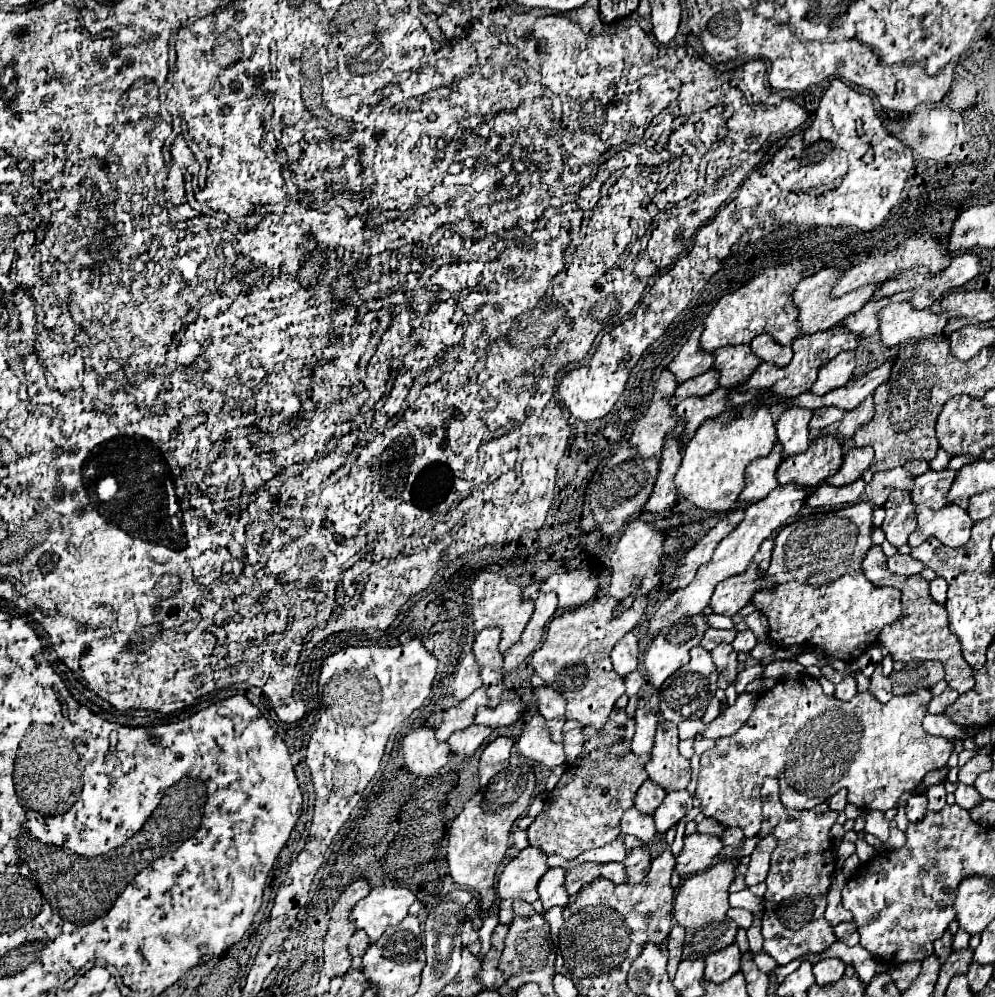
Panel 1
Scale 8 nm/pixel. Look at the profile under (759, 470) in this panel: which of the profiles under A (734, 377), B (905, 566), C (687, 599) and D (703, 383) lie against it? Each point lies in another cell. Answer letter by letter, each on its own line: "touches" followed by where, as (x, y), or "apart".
A: apart
B: apart
C: touches (758, 501)
D: apart

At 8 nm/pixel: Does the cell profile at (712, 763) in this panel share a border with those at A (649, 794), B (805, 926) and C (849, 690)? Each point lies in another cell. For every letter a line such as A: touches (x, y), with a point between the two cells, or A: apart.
A: apart
B: touches (780, 800)
C: touches (843, 700)

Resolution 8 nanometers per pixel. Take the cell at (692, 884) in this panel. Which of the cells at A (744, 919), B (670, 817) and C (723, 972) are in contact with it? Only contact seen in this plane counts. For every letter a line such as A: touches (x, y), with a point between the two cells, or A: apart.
A: touches (731, 918)
B: apart
C: touches (719, 950)

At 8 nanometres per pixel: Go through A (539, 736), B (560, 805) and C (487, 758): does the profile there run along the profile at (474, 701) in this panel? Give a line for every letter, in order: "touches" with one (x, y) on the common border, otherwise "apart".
A: apart
B: apart
C: apart

